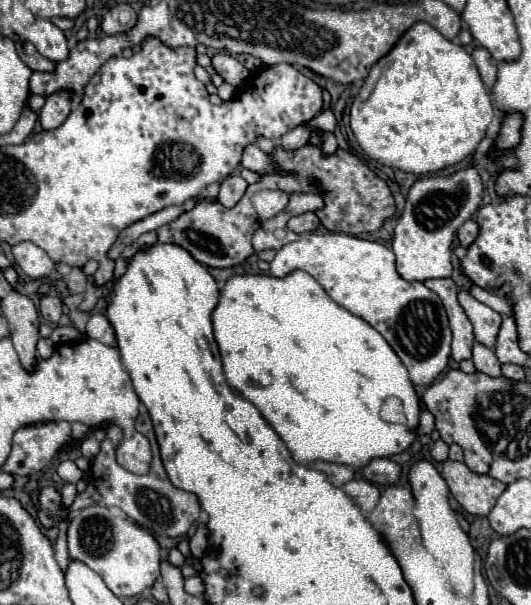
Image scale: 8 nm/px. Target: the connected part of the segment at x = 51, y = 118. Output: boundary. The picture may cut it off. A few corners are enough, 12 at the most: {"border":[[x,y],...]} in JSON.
{"border":[[70,92],[46,98],[38,114],[44,130],[54,130],[70,114]]}

